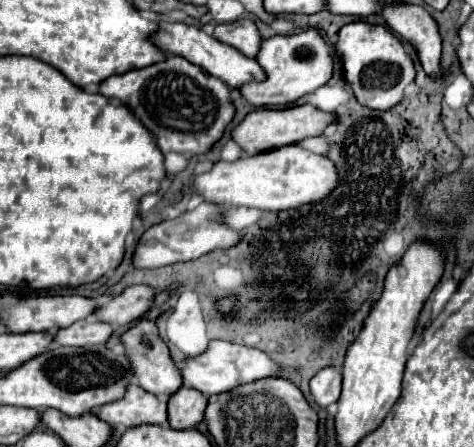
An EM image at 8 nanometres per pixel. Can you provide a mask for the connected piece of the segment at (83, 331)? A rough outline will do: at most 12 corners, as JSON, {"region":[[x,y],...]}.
{"region":[[81,319],[53,335],[59,345],[101,345],[113,327]]}

